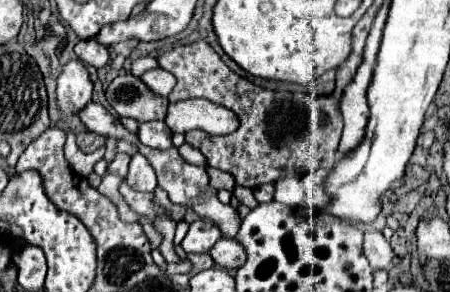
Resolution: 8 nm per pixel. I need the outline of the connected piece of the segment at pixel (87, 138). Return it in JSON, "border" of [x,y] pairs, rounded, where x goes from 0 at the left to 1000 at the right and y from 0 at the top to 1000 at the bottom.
{"border":[[[200,449],[173,455],[173,462],[169,462],[169,483],[173,483],[173,503],[178,503],[182,517],[191,517],[191,524],[213,517],[218,503],[227,503],[227,497],[236,490],[231,469],[222,469],[222,462],[213,462],[213,455],[200,455]]]}

